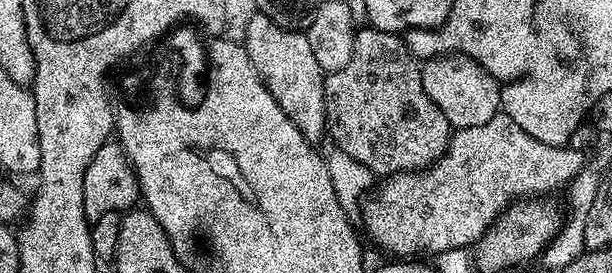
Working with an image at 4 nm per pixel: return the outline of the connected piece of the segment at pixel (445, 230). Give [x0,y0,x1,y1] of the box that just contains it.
[361,111,586,257]

